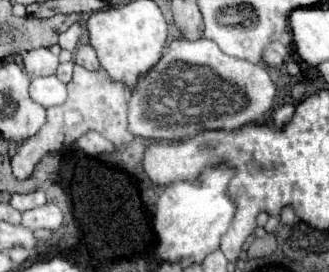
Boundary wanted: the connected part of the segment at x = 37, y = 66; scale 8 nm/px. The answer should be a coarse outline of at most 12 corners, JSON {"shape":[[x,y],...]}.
{"shape":[[33,49],[23,59],[31,81],[55,75],[59,57]]}

